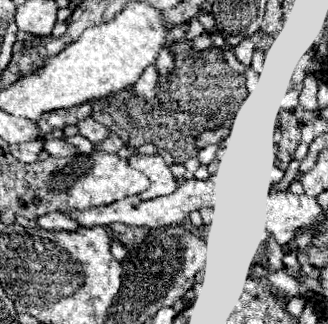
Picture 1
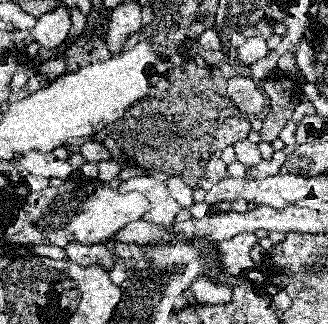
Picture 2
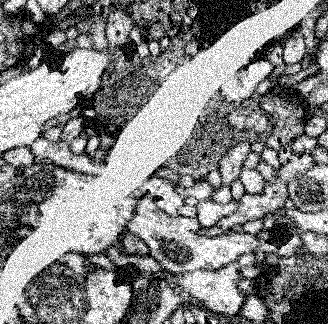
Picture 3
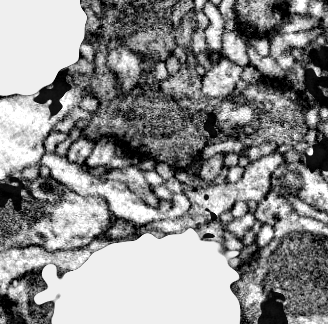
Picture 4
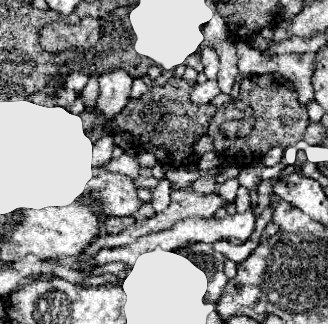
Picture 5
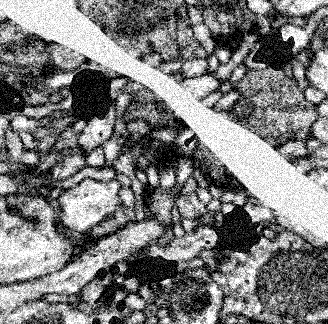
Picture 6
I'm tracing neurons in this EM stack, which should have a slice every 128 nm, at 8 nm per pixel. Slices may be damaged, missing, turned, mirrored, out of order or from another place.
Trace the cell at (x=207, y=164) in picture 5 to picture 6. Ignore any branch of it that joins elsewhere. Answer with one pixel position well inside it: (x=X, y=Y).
(x=160, y=201)

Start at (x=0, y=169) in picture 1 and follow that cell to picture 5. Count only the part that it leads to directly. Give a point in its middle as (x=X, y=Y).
(x=41, y=218)

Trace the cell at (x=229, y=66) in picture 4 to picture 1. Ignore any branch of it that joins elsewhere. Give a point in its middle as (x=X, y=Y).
(x=244, y=52)

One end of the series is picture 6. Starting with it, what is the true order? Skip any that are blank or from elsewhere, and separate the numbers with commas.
6, 5, 4, 3, 2, 1

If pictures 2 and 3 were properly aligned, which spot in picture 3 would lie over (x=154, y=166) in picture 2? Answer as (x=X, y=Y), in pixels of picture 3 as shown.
(x=173, y=164)

